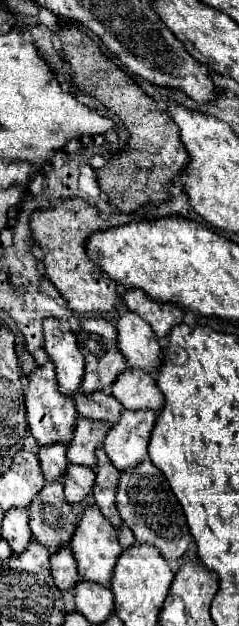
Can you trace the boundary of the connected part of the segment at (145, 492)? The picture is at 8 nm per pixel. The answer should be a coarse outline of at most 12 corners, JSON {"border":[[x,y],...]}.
{"border":[[149,458],[121,472],[115,504],[167,562],[191,542],[183,508]]}

